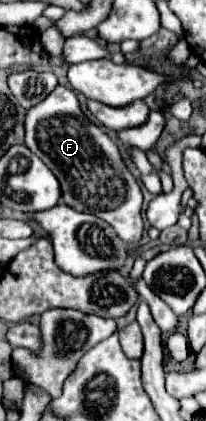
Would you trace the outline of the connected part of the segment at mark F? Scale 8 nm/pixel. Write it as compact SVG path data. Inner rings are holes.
M58 85L54 93L28 111L26 147L52 169L60 181L62 201L66 205L104 219L126 243L138 243L142 239L142 191L126 169L116 143L80 111L72 89Z

